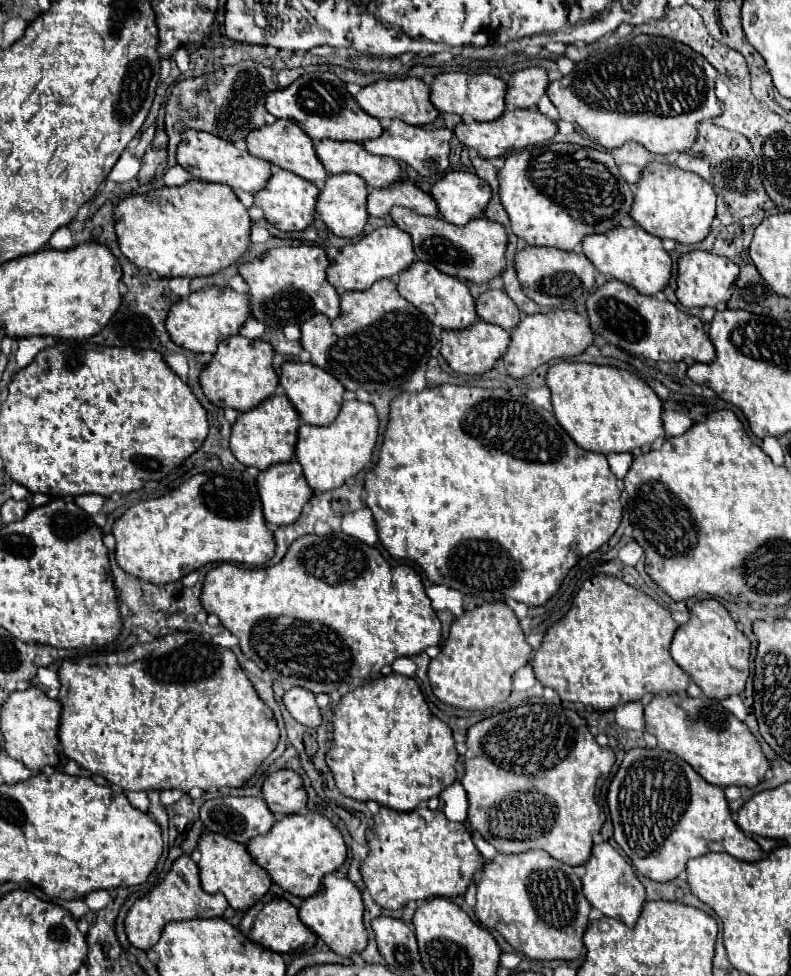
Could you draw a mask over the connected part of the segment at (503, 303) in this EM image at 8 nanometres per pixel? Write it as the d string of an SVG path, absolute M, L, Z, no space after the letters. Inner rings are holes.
M492 289L482 293L476 299L476 309L482 321L500 325L508 331L512 331L520 323L520 311L516 303L502 289Z

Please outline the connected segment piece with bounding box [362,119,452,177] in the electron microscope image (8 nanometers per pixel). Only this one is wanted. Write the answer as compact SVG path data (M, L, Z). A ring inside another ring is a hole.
M394 119L394 121L388 121L384 125L384 133L378 139L366 141L362 145L374 155L394 157L398 161L404 161L406 165L410 165L412 169L416 169L424 177L440 177L450 167L450 161L448 161L448 157L450 157L450 137L452 137L450 129L428 131L428 129L414 127L414 125L408 125L408 123Z

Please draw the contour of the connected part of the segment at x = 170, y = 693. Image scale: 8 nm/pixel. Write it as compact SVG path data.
M168 633L164 637L156 637L150 643L138 643L126 651L116 651L116 653L104 653L104 655L86 655L80 659L66 659L58 671L60 677L60 697L58 701L62 703L62 723L60 723L60 745L66 757L70 757L72 761L76 761L82 769L90 771L92 775L100 775L106 781L110 781L112 785L122 787L124 791L164 791L164 789L180 789L184 793L188 793L192 787L200 787L200 789L222 789L222 787L242 787L250 777L254 777L254 773L258 771L258 767L262 765L262 761L278 747L280 741L280 729L276 723L276 717L272 713L272 709L260 699L260 695L256 693L252 681L246 677L244 669L240 667L236 655L230 649L224 649L216 643L212 643L212 639L208 635L198 635L198 633Z

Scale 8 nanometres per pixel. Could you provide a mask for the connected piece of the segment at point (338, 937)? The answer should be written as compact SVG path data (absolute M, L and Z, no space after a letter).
M326 875L316 895L308 897L300 907L300 919L340 957L362 953L368 947L368 931L364 925L364 901L360 889L348 877Z

